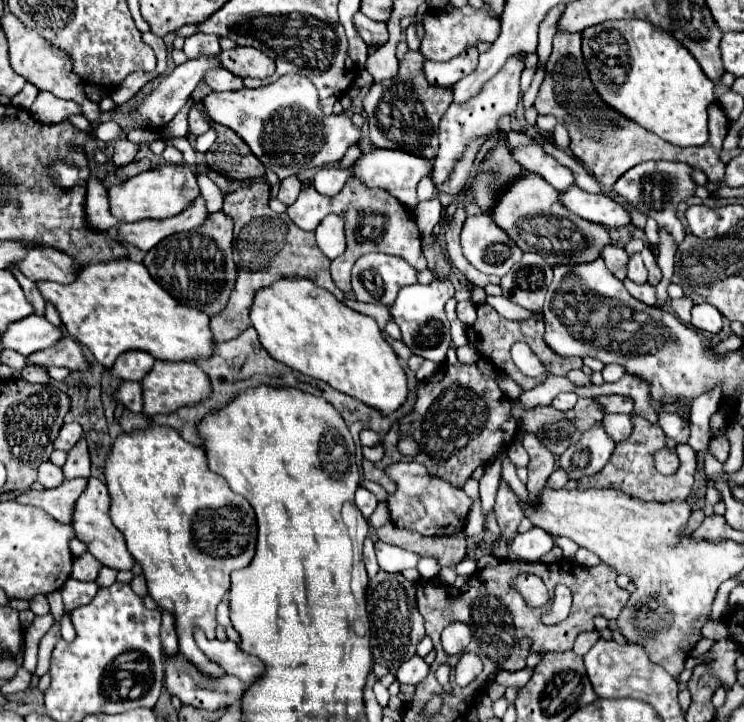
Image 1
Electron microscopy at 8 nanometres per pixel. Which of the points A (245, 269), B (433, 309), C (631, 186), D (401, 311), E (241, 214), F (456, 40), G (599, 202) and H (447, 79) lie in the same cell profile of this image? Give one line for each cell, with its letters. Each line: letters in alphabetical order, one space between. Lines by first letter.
A E
B D
C
F
G
H

